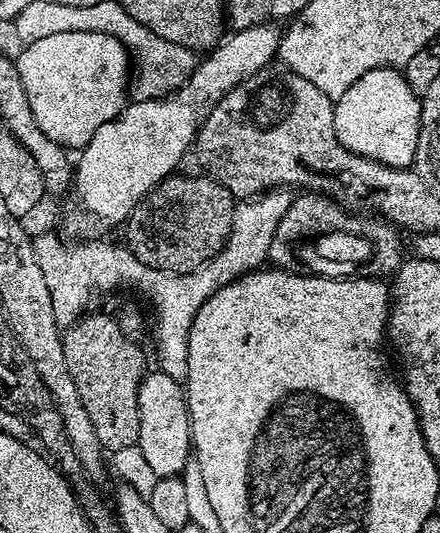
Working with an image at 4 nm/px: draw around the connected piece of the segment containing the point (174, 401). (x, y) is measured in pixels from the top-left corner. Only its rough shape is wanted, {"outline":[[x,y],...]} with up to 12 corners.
{"outline":[[149,370],[138,389],[140,452],[158,477],[194,447],[181,380]]}

